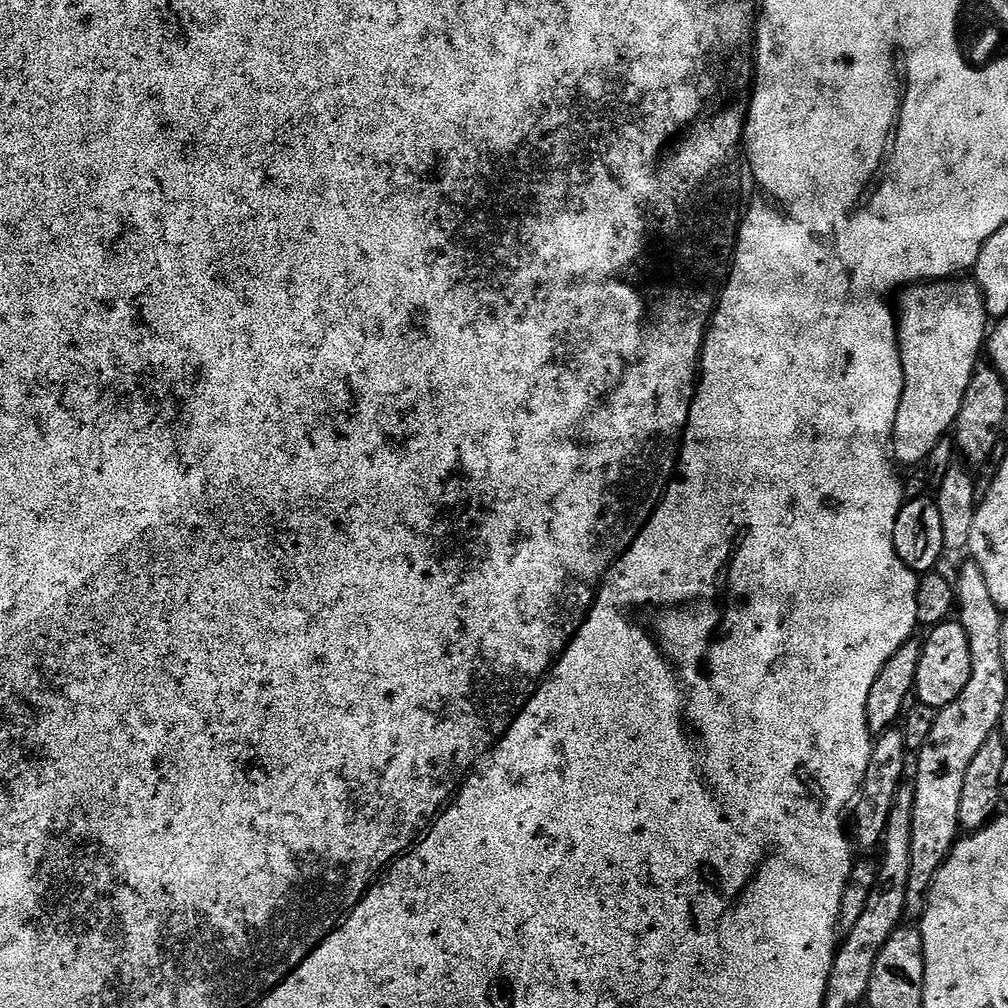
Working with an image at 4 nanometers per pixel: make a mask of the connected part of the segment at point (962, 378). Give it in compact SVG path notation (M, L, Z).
M972 278L917 284L909 287L900 298L898 335L904 389L898 418L894 422L890 452L897 465L923 465L934 446L953 431L962 410L966 386L970 386L970 378L978 367L976 359L986 348L990 317L980 285Z

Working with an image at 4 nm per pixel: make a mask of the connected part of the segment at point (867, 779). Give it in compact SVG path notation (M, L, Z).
M889 730L875 737L872 757L868 759L868 769L850 812L850 840L857 853L868 854L871 848L879 849L885 839L888 821L892 819L892 808L896 805L896 795L902 790L900 779L904 776L904 756L906 749L903 731Z

